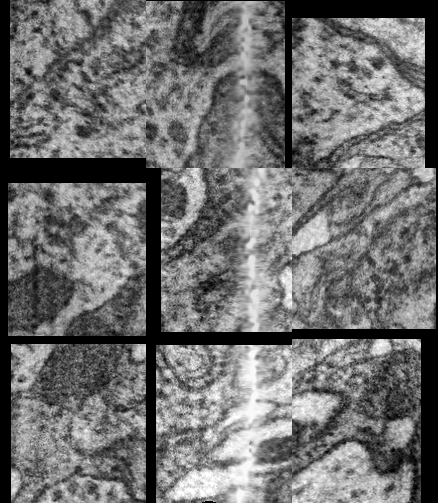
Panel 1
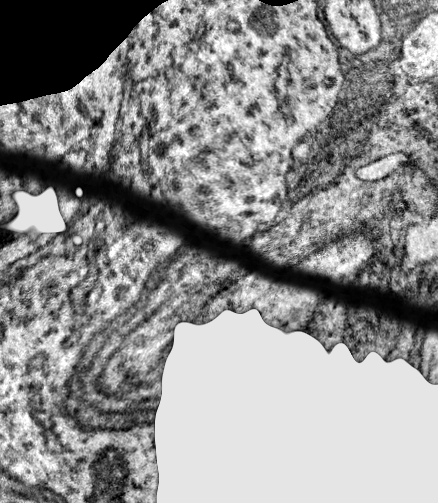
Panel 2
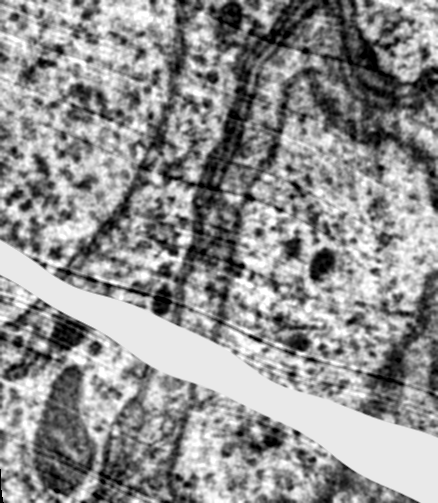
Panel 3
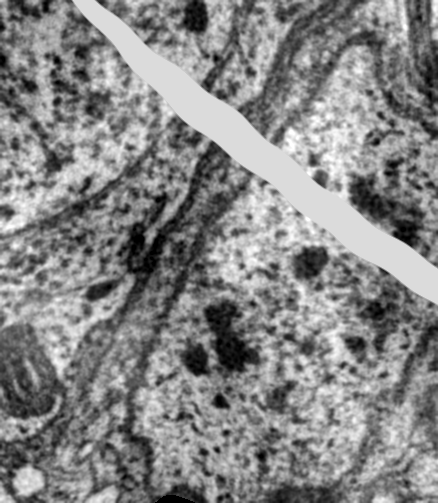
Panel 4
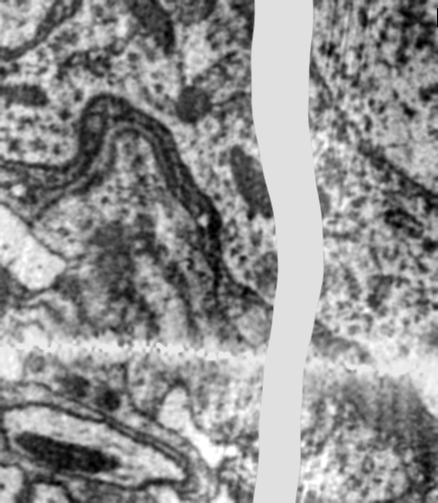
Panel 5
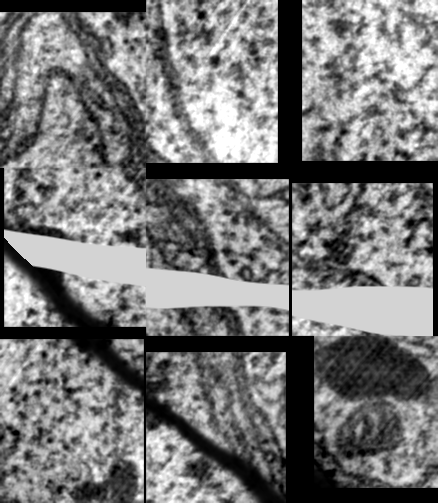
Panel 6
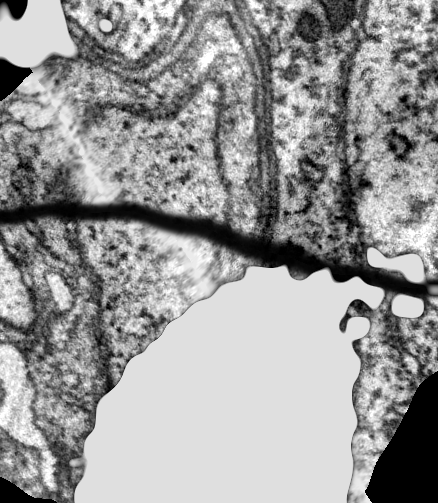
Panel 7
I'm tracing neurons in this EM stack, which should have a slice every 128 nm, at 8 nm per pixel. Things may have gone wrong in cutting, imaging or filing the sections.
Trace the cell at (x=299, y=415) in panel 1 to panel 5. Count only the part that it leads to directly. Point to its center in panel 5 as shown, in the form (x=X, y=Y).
(x=85, y=449)

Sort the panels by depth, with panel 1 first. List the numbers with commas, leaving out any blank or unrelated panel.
1, 5, 2, 7, 3, 4, 6

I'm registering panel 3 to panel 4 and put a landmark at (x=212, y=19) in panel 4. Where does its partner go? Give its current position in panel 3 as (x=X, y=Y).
(x=154, y=87)

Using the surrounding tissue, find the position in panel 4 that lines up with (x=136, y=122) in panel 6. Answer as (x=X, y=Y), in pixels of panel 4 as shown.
(x=289, y=55)

